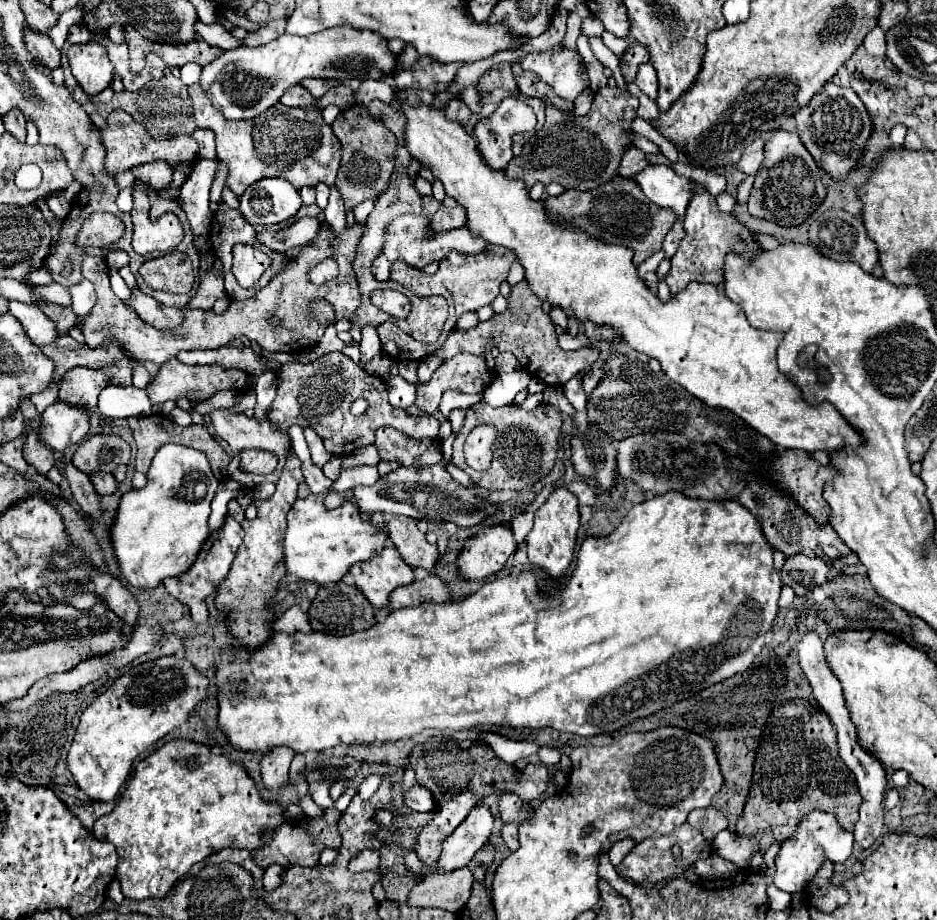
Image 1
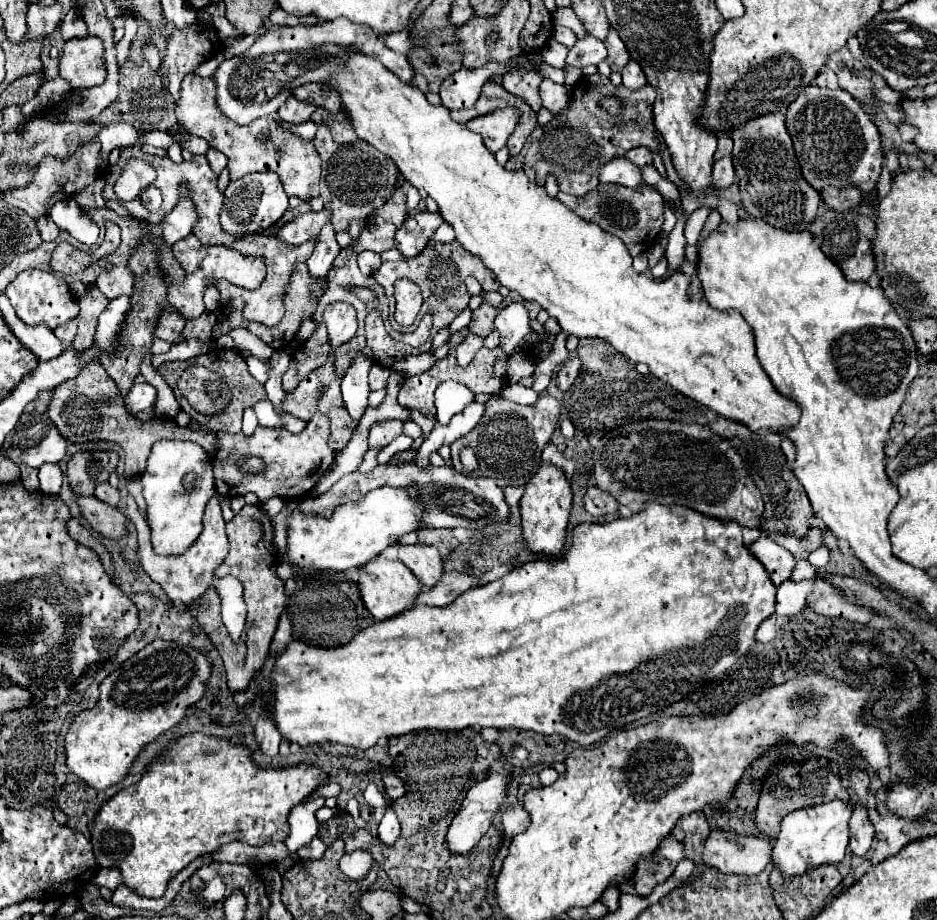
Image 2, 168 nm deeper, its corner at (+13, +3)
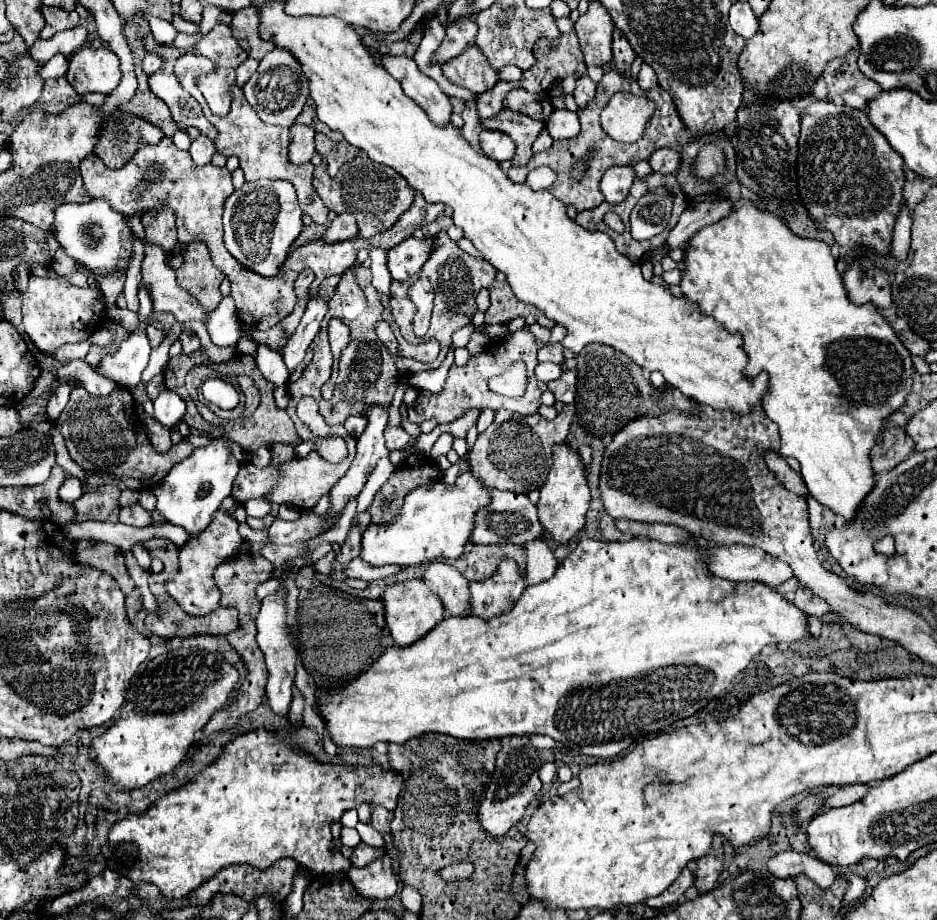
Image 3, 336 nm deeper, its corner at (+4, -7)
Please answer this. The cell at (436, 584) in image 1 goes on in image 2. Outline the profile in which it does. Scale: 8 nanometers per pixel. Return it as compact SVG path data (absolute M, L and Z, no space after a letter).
M444 572L442 578L438 580L436 586L432 588L422 588L418 598L414 598L416 604L426 604L426 606L446 606L452 600L456 600L462 592L470 590L476 584L472 576L466 576L462 572Z

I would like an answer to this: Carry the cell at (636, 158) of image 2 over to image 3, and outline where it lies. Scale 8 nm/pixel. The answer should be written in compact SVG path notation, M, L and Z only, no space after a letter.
M661 148L661 150L655 150L653 156L649 158L649 164L653 168L653 172L661 172L661 174L671 174L679 168L679 152L675 150L667 150L667 148Z

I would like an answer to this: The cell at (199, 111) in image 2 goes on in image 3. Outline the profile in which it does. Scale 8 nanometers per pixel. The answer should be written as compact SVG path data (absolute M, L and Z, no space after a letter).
M183 76L183 80L179 82L203 108L205 118L219 130L219 136L215 140L215 148L217 152L225 154L225 156L239 156L241 160L241 170L245 172L245 180L259 180L259 178L267 178L267 180L289 180L295 190L297 190L297 198L299 198L299 206L303 210L303 214L309 214L313 218L315 224L325 224L327 222L327 206L321 202L319 194L313 188L313 164L307 162L303 166L295 166L287 160L287 128L279 128L279 126L271 126L271 124L263 124L263 120L259 120L257 112L247 104L243 92L239 88L233 90L233 104L231 104L231 112L227 116L215 116L209 106L205 104L203 94L199 92L197 84L195 84L197 76Z

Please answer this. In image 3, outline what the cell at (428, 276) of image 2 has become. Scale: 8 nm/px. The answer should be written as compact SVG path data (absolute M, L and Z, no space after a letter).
M441 230L435 238L431 256L427 260L427 264L423 264L419 276L427 276L433 286L435 286L435 314L439 314L439 318L447 318L449 322L445 322L445 332L441 334L441 352L437 356L437 360L433 364L417 364L417 360L413 358L397 358L397 368L403 372L421 372L421 370L431 370L431 368L439 368L441 362L445 360L445 354L451 346L451 334L469 324L477 306L475 306L475 298L479 294L481 288L489 288L495 282L495 268L487 262L487 260L477 260L469 254L465 254L449 236L445 230Z

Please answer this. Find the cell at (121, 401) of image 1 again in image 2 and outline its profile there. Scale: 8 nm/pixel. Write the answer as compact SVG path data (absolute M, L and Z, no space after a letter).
M132 384L126 396L122 396L122 404L130 414L138 414L142 410L152 408L156 402L156 388L150 384Z

